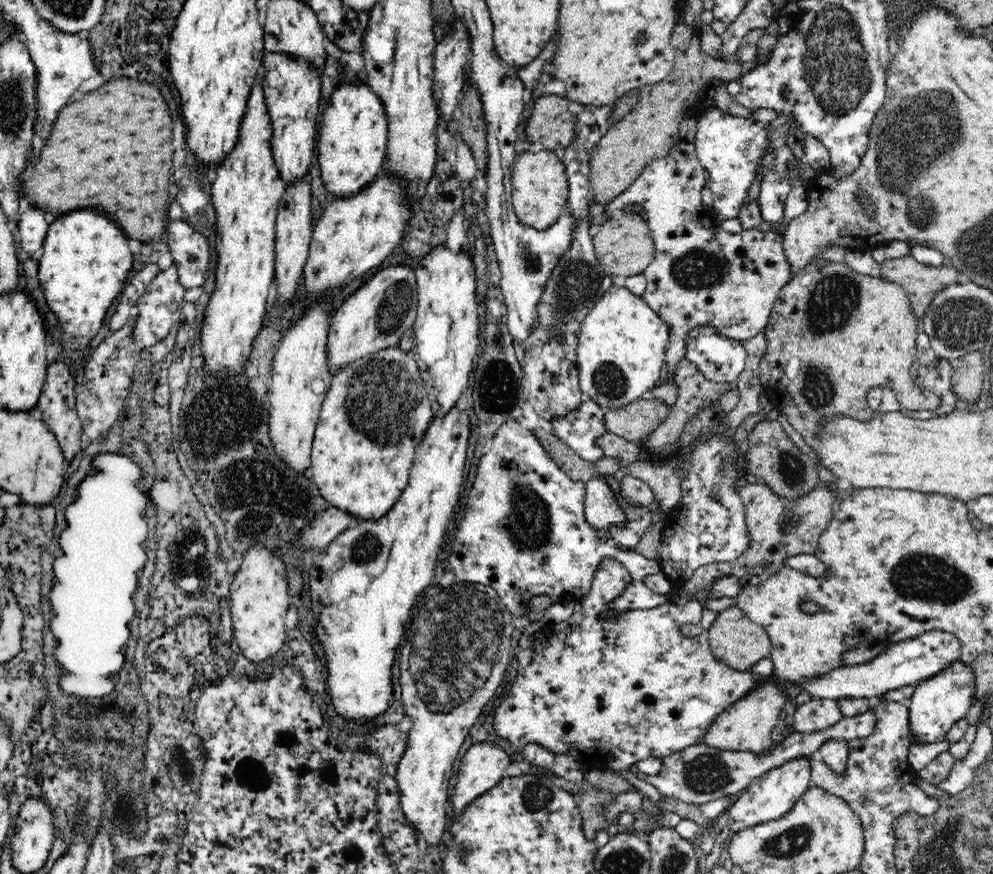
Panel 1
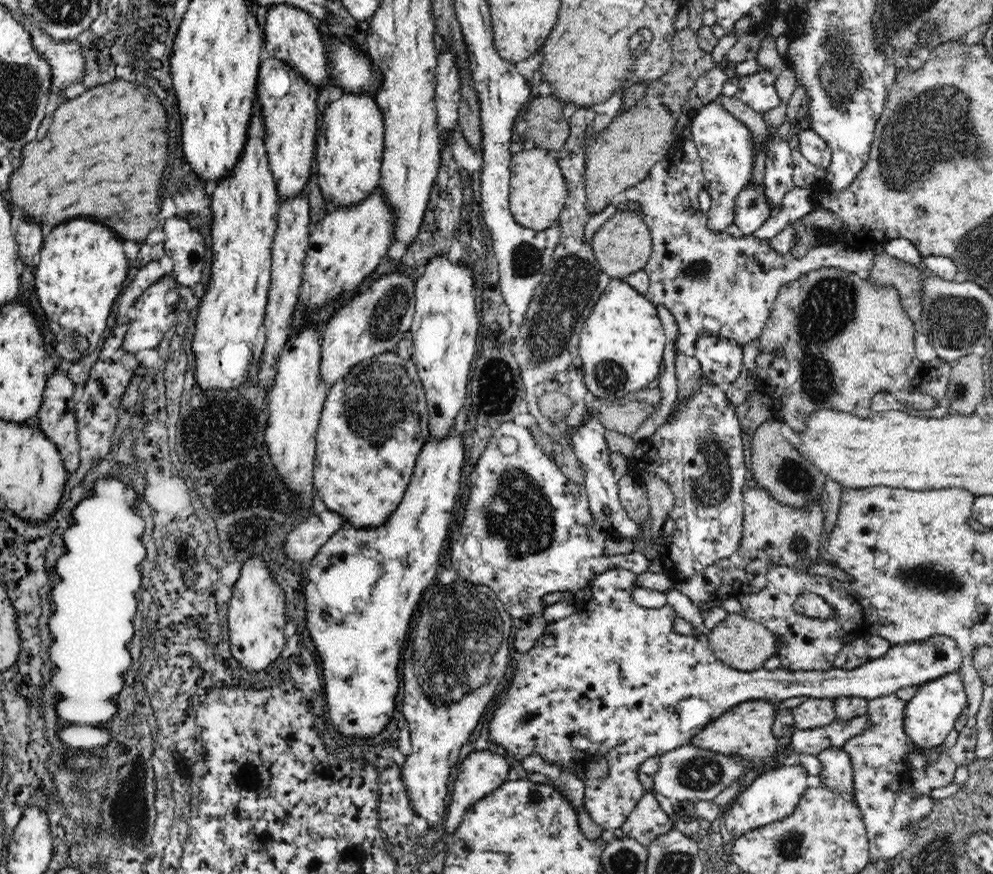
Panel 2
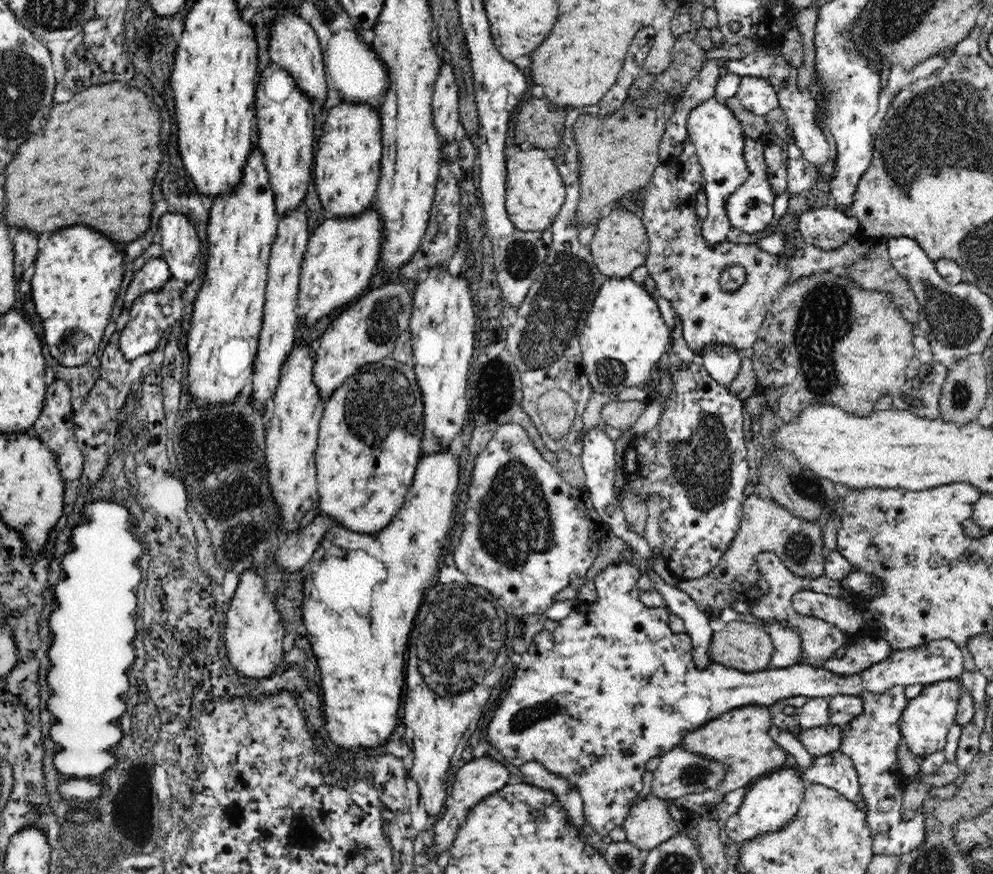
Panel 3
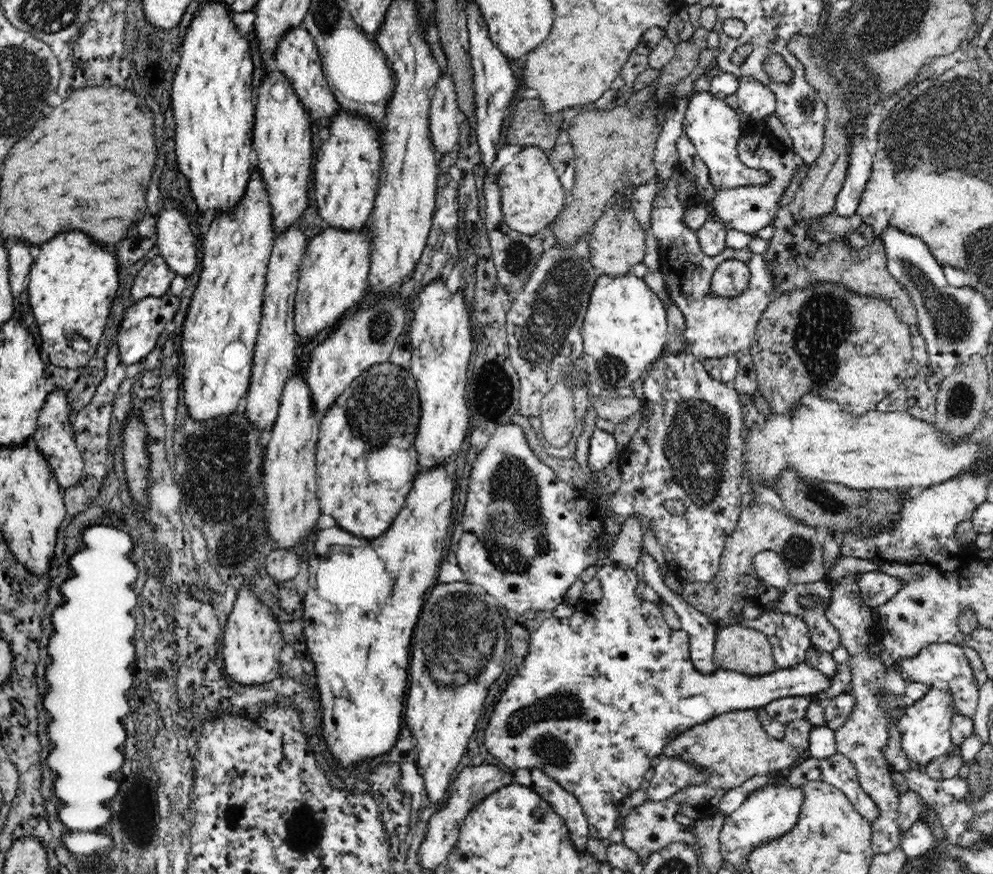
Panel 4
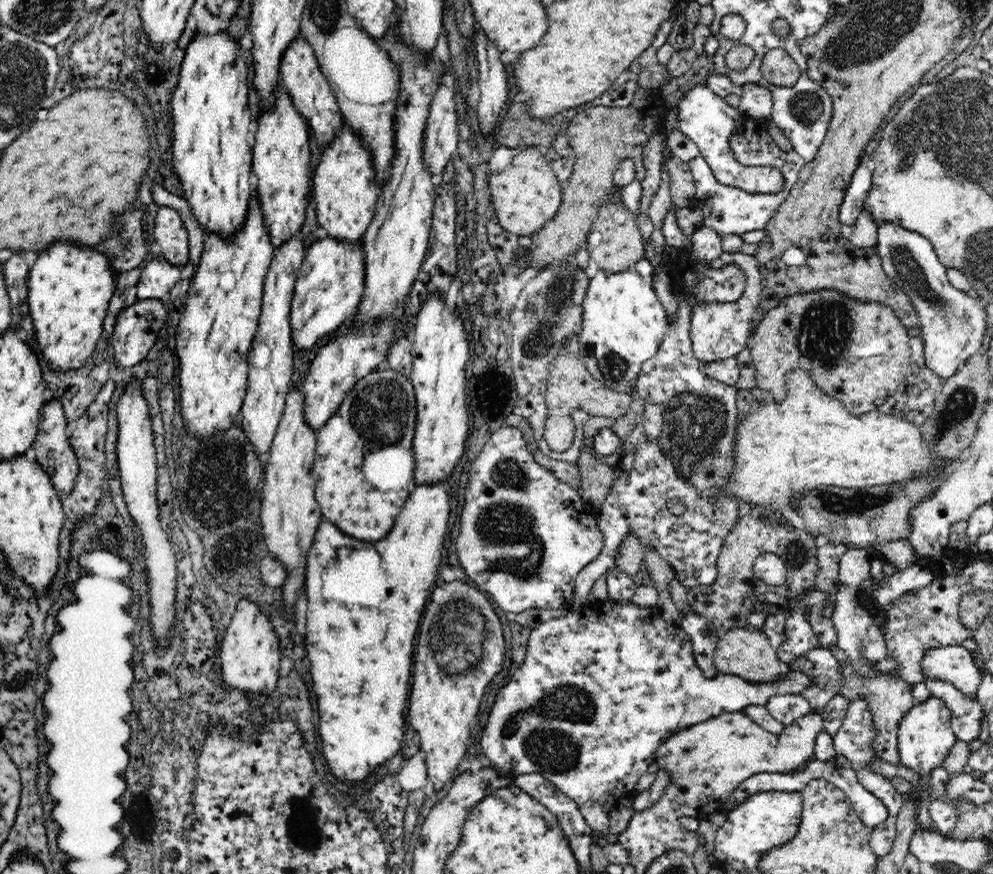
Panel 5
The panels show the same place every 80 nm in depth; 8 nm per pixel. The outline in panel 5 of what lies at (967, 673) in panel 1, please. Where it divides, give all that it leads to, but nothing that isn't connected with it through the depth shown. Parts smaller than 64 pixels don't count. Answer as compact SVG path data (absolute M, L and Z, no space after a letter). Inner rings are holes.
M930 695L924 702L915 705L900 719L897 736L898 760L902 766L928 778L930 770L942 766L952 745L956 742L955 732L951 727L952 713L940 699Z

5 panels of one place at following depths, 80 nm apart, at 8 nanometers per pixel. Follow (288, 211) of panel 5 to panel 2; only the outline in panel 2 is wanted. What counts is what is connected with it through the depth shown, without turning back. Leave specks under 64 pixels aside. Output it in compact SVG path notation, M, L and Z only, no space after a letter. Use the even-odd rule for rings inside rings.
M265 56L261 61L260 72L257 85L257 99L260 101L260 111L264 117L264 146L268 152L269 166L272 171L272 178L276 181L276 190L280 203L286 202L288 199L294 199L306 189L308 180L312 175L312 162L315 161L316 153L316 132L318 132L318 106L316 105L316 97L319 92L312 84L306 83L302 77L292 70L292 67L280 60L274 60L269 56Z

